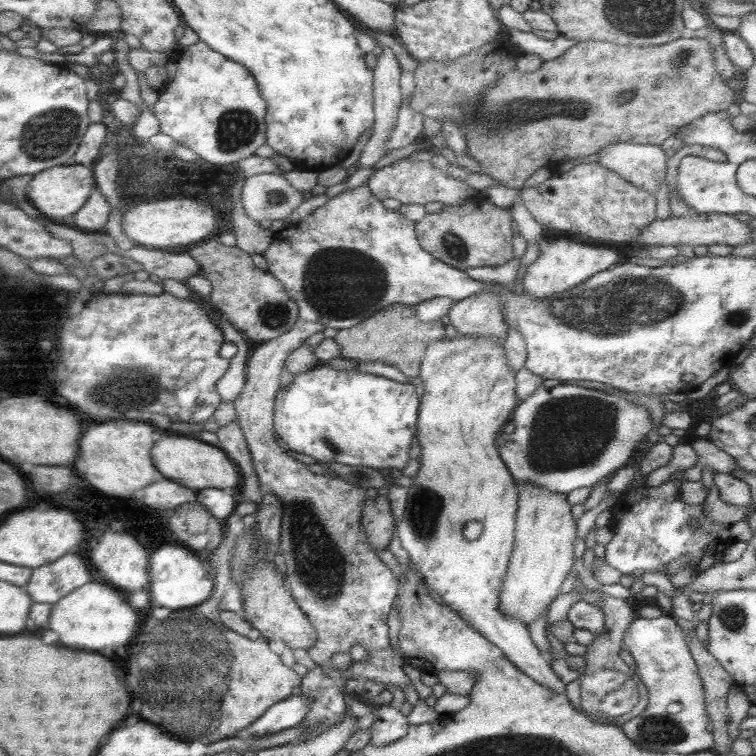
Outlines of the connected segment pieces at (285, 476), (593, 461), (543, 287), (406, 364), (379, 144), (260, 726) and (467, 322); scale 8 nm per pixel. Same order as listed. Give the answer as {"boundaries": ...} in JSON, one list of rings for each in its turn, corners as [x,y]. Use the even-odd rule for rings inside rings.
{"boundaries":[[[[297,319],[283,335],[260,343],[246,360],[245,382],[233,400],[237,424],[243,432],[251,465],[259,481],[259,490],[262,493],[273,493],[281,499],[283,514],[276,547],[277,557],[295,604],[298,604],[314,628],[315,642],[305,651],[315,664],[321,664],[331,655],[350,652],[351,646],[355,644],[366,651],[385,649],[389,645],[387,615],[397,594],[397,578],[372,552],[359,523],[361,506],[366,498],[365,488],[356,487],[341,478],[326,478],[311,472],[307,465],[286,454],[273,437],[274,394],[279,388],[283,362],[292,350],[304,344],[307,337],[323,330],[317,323]]],[[[555,385],[551,388],[539,387],[533,394],[521,402],[511,413],[511,424],[513,424],[513,431],[510,434],[503,433],[502,431],[498,433],[495,437],[495,444],[497,444],[497,452],[500,459],[507,467],[511,478],[514,482],[527,482],[527,484],[533,484],[537,488],[545,488],[547,492],[557,492],[557,494],[567,494],[575,488],[583,488],[583,486],[592,486],[601,478],[616,472],[619,468],[623,467],[625,462],[629,460],[629,456],[635,454],[635,448],[640,441],[644,441],[644,436],[651,430],[651,420],[647,415],[646,411],[639,406],[627,403],[619,396],[613,394],[607,394],[603,391],[585,388],[578,385]]],[[[558,238],[547,243],[547,248],[539,252],[537,259],[527,266],[521,280],[523,293],[530,296],[532,300],[552,298],[561,292],[575,288],[597,272],[615,266],[619,258],[617,250],[613,247],[589,246],[567,238]]],[[[393,304],[381,311],[376,311],[365,320],[360,320],[349,329],[337,331],[332,340],[339,346],[339,356],[353,358],[358,362],[385,363],[396,368],[406,378],[415,381],[423,350],[427,345],[444,338],[444,327],[440,320],[420,322],[413,309],[403,304]]],[[[384,47],[379,55],[376,56],[377,64],[372,72],[372,107],[373,107],[373,122],[369,132],[369,138],[362,147],[360,155],[355,163],[353,169],[360,169],[363,167],[372,167],[375,162],[387,152],[385,150],[385,139],[389,135],[389,131],[395,125],[395,117],[401,105],[401,92],[399,92],[398,78],[401,69],[393,51],[389,47]]],[[[296,690],[286,699],[272,704],[255,722],[247,727],[251,736],[255,737],[283,731],[303,720],[307,706],[309,706],[309,699]]],[[[481,292],[451,304],[448,310],[449,325],[460,336],[492,338],[502,344],[506,338],[507,326],[501,309],[498,294]]]]}

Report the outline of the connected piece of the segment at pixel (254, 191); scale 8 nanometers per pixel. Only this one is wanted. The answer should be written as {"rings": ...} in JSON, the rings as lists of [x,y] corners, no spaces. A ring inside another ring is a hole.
{"rings":[[[280,172],[257,173],[244,178],[240,200],[247,218],[284,220],[303,202],[303,193],[291,187]]]}

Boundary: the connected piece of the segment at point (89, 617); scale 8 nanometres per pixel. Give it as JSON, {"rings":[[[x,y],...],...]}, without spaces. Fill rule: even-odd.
{"rings":[[[86,582],[63,596],[53,604],[53,612],[49,611],[47,628],[57,634],[57,640],[65,648],[83,650],[83,652],[113,652],[123,646],[135,632],[137,616],[131,606],[109,586]]]}

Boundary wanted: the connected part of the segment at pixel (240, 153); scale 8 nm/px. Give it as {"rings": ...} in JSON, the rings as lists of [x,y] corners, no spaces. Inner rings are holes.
{"rings":[[[197,40],[191,46],[171,50],[164,70],[166,80],[158,90],[159,97],[152,109],[153,116],[159,121],[158,132],[189,148],[198,159],[216,165],[236,163],[253,155],[261,144],[265,144],[265,101],[259,95],[255,79],[241,64],[232,62]]]}

